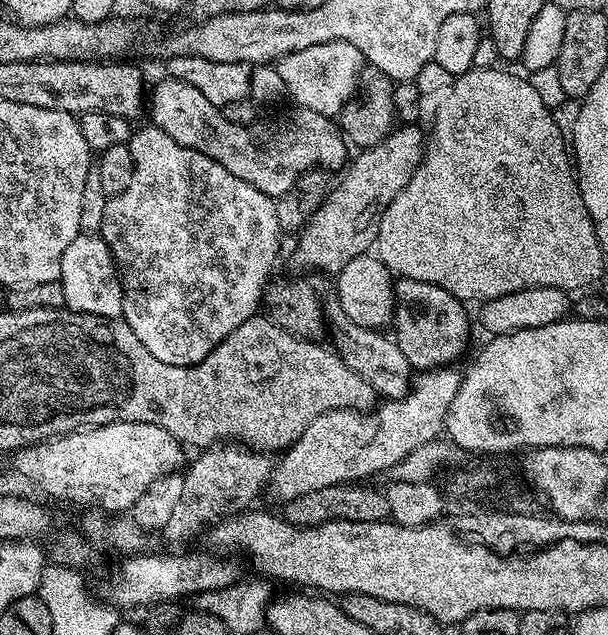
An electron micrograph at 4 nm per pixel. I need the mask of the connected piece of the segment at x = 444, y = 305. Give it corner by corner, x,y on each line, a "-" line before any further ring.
397,278
393,288
392,337
399,344
399,352
407,356
414,371
436,370
438,366
456,363
456,358
469,342
469,314
466,303
451,296
435,284
423,280

